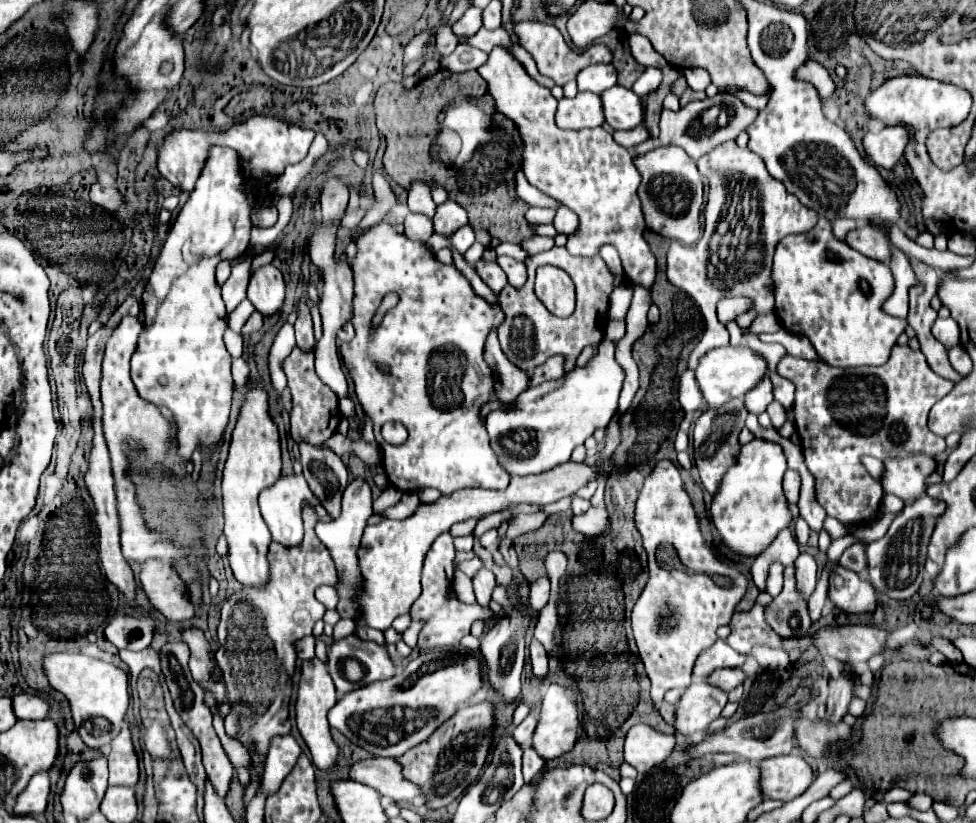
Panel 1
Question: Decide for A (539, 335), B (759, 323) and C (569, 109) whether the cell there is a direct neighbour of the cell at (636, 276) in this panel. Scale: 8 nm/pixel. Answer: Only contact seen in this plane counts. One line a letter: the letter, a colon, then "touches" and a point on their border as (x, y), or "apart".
A: touches (579, 255)
B: apart
C: touches (570, 129)

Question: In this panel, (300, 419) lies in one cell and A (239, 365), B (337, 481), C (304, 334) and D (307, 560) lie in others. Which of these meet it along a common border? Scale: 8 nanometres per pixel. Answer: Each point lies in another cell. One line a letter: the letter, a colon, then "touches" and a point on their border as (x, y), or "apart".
A: apart
B: touches (308, 443)
C: touches (303, 350)
D: apart

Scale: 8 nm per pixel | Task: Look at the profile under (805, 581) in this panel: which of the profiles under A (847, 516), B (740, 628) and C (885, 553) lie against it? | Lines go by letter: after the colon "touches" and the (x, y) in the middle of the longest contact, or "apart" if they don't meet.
A: apart
B: apart
C: apart

